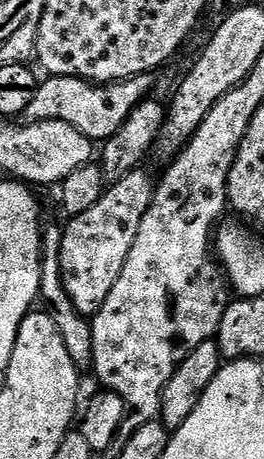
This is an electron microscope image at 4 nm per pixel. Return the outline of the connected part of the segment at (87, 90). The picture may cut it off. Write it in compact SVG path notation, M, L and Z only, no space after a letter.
M142 74L127 78L124 82L87 82L73 76L47 76L40 81L37 96L29 103L25 118L28 122L41 120L61 120L73 124L77 132L91 139L92 143L102 144L117 133L121 124L145 101L147 94L154 88L154 77Z

